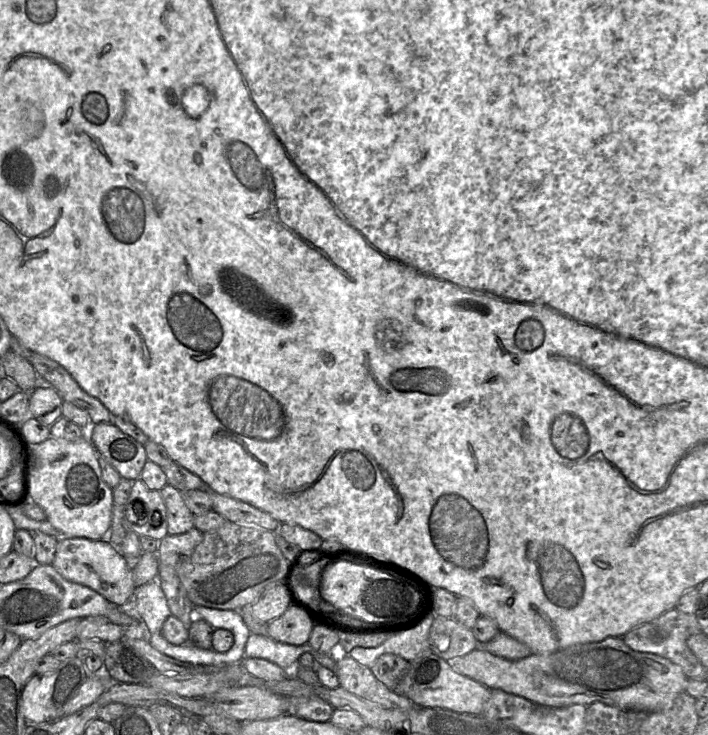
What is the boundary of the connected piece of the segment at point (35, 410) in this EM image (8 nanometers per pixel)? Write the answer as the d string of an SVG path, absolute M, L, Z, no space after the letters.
M35 388L29 392L28 416L45 426L52 426L62 417L63 400L53 388Z

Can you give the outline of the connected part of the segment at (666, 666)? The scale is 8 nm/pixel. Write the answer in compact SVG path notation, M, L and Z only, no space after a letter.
M607 637L606 639L600 642L592 642L585 644L576 644L571 647L568 647L563 650L559 650L555 653L548 655L540 655L540 654L531 654L526 658L522 658L519 660L508 660L502 658L500 656L496 656L491 654L485 650L474 649L470 653L453 658L452 660L447 660L451 666L460 674L467 676L484 686L488 689L500 689L504 692L514 694L517 696L524 697L534 703L549 706L553 708L563 708L566 706L574 705L574 704L582 704L587 707L595 702L602 702L606 705L619 708L621 710L630 710L630 711L645 711L645 712L660 712L669 709L677 696L686 691L686 686L688 682L688 677L682 670L682 668L670 661L667 658L661 657L659 655L653 653L644 653L632 650L629 646L627 646L622 637Z

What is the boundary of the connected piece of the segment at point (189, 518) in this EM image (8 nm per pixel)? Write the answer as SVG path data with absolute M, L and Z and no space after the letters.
M169 484L159 491L166 506L168 534L184 534L194 528L194 515L186 506L182 493Z

